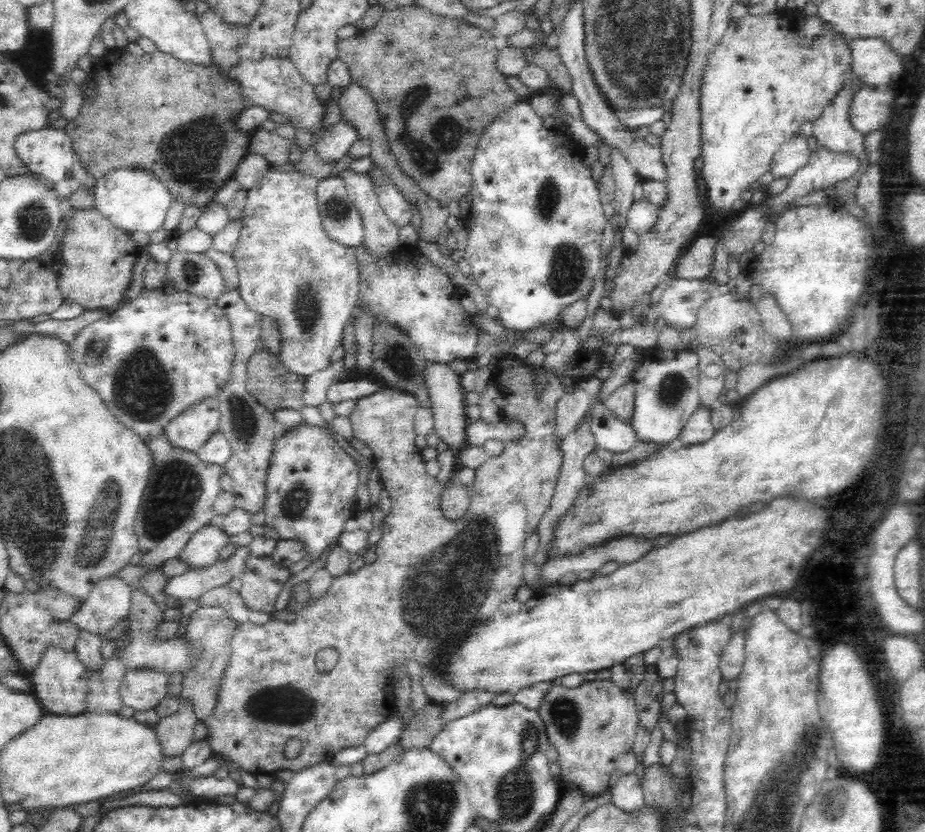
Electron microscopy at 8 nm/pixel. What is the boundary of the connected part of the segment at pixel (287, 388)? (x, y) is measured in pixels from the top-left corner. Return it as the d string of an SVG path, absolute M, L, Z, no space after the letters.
M267 350L250 355L246 364L248 373L247 389L262 403L270 412L279 408L293 408L300 410L305 404L302 401L302 390L305 379L302 375L292 374L280 361L279 356Z

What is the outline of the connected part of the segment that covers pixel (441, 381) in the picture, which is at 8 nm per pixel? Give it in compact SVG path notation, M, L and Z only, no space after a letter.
M425 360L422 366L422 379L428 391L428 400L433 412L435 430L448 445L454 454L462 448L464 442L464 426L467 416L465 414L465 393L460 386L459 373L454 372L448 363Z

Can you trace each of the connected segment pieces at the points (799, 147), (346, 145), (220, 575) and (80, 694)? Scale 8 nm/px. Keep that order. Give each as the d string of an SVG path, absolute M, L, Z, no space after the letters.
M796 134L790 140L783 142L774 152L768 171L774 179L788 177L802 168L810 158L807 139Z
M341 120L333 124L329 130L324 130L318 138L313 138L312 150L320 160L334 164L338 160L344 160L356 140L355 128Z
M240 546L228 558L217 559L209 566L188 569L184 574L170 578L166 593L181 600L197 599L212 588L227 586L232 580L241 579L253 557L249 546Z
M52 648L43 656L30 682L31 692L38 704L52 714L79 715L87 712L90 672L78 658L77 652L66 652Z

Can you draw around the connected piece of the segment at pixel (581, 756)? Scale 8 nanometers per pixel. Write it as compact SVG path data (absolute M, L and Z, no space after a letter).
M595 679L578 688L565 688L558 681L539 706L551 744L559 752L561 784L571 782L589 796L607 791L609 776L616 769L616 758L632 751L639 726L635 695L610 679Z

